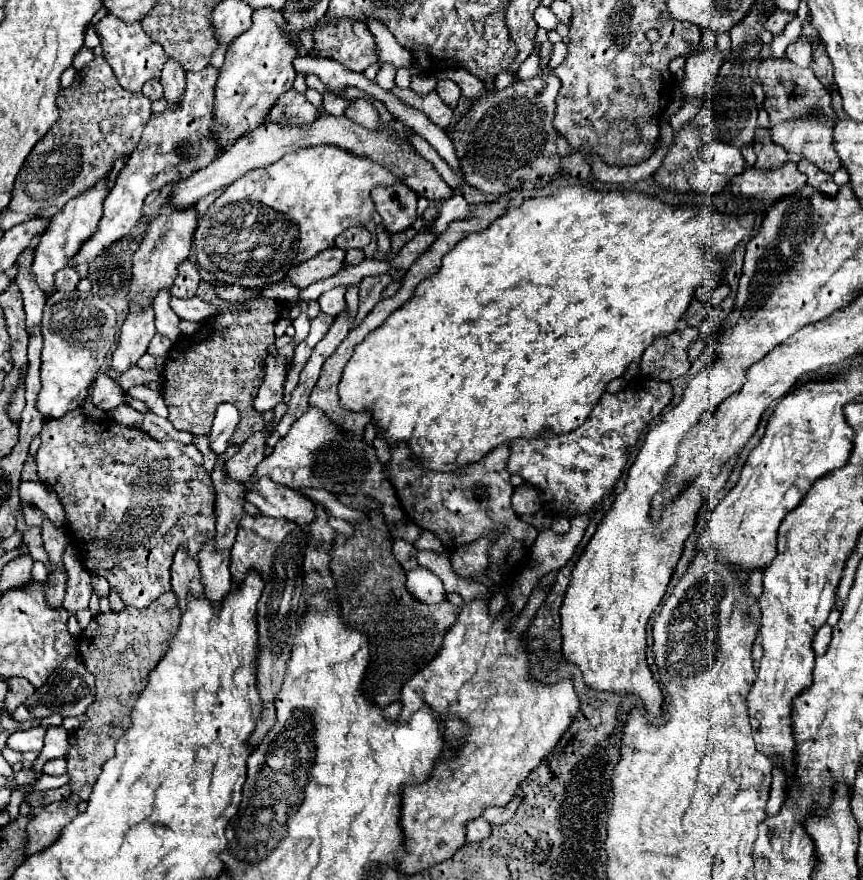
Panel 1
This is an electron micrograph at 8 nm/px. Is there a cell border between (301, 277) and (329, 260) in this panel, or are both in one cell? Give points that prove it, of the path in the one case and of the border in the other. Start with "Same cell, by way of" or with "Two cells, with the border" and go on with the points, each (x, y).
Same cell, by way of (317, 273)

